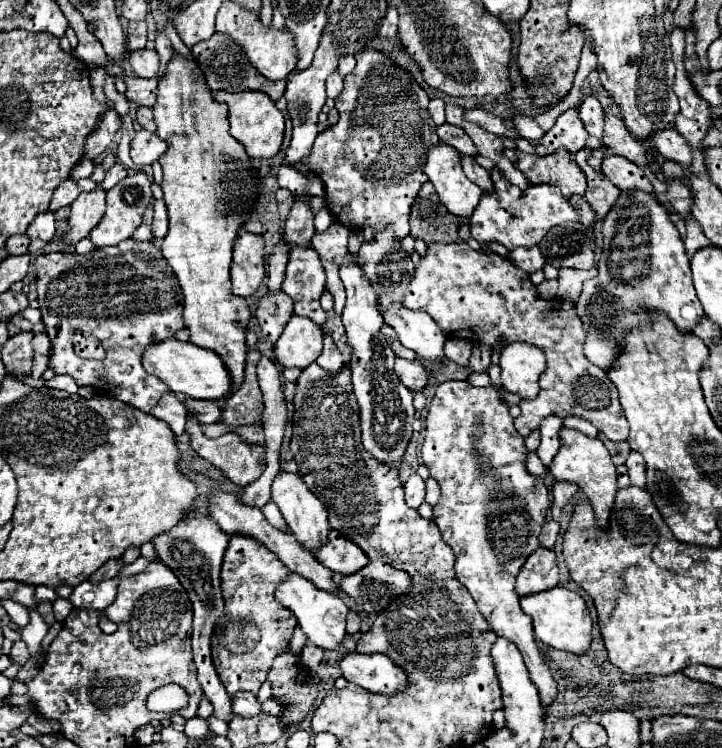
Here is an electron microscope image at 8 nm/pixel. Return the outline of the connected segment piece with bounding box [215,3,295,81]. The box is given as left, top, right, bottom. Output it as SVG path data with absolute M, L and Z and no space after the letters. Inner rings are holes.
M225 3L221 5L217 13L217 33L229 35L245 53L249 63L267 79L287 79L289 73L295 71L295 49L293 49L293 37L289 31L279 31L279 29L267 29L261 25L259 17L255 13L249 13L247 9L235 5L235 3Z

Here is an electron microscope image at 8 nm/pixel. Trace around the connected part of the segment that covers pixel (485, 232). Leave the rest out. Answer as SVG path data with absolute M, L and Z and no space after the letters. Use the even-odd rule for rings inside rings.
M497 169L491 171L491 179L495 183L495 193L485 193L471 215L471 235L479 243L499 241L509 251L517 247L533 247L545 237L551 227L563 225L567 221L579 221L577 211L569 205L569 201L555 185L529 185L527 191L521 191L517 185L505 181L501 173L497 173Z

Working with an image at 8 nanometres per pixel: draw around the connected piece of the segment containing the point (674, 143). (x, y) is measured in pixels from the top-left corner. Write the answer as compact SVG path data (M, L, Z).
M657 129L655 133L651 133L651 143L657 149L657 153L663 155L665 159L673 159L677 163L691 161L689 147L687 147L685 139L681 139L675 129Z

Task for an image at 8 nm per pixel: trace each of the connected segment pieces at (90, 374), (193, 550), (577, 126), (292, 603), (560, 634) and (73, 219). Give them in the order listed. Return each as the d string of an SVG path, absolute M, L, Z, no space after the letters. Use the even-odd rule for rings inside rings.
M133 239L123 241L117 247L97 249L89 255L69 255L69 253L47 253L35 259L37 273L37 295L39 309L43 313L45 331L51 337L53 357L49 367L55 373L71 375L77 385L91 385L97 393L115 397L131 407L141 409L143 413L151 413L151 409L161 401L169 389L153 375L149 375L143 365L143 353L149 345L171 339L177 331L183 329L183 293L173 269L167 265L161 249L157 245L137 243ZM87 329L89 335L101 337L101 345L107 351L105 359L81 359L73 353L73 337Z
M185 517L179 525L175 525L169 533L163 533L153 539L157 555L161 561L173 569L185 591L189 593L189 599L193 603L193 661L197 665L199 673L199 683L203 687L205 697L213 703L215 711L213 717L231 721L233 711L231 711L231 697L227 695L223 683L219 681L219 675L215 671L213 659L211 659L211 635L215 631L217 621L225 615L225 601L221 593L221 563L223 555L229 545L229 537L219 529L219 525L211 517Z
M567 109L557 117L555 125L539 141L519 139L517 149L525 153L537 153L539 147L545 147L549 153L553 153L563 147L569 153L577 153L587 143L587 137L589 133L585 133L585 127L581 125L577 109Z
M291 573L289 579L285 579L277 587L275 597L277 597L277 601L281 601L281 605L285 605L287 609L293 611L293 615L299 621L299 627L303 629L303 633L309 637L311 643L315 643L321 649L329 649L329 651L337 651L343 647L345 635L347 635L345 633L345 615L349 609L337 595L321 591L305 577Z
M553 587L549 591L541 591L535 595L521 597L521 609L533 619L535 637L553 647L573 655L585 655L591 645L591 617L585 599L579 593L573 593L565 587Z
M97 185L89 193L83 191L71 203L69 225L67 225L63 239L69 243L77 243L79 239L91 233L91 229L101 221L103 215L105 215L105 191L101 189L101 185Z

